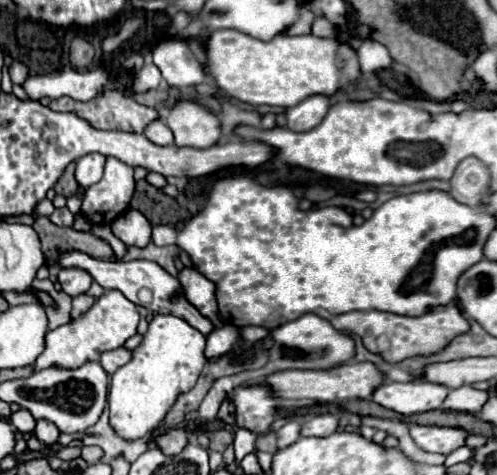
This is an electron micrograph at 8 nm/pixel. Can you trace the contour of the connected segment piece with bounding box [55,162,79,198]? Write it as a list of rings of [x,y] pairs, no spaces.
[[[71,162],[71,164],[65,168],[63,176],[59,178],[59,182],[57,182],[57,186],[55,186],[57,194],[63,194],[65,198],[69,198],[69,196],[73,196],[73,194],[75,194],[75,190],[79,188],[79,184],[77,184],[77,180],[75,180],[73,172],[75,172],[75,162]]]

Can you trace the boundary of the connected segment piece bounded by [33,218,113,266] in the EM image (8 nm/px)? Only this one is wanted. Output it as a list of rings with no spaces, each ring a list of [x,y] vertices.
[[[37,218],[33,228],[37,230],[37,234],[41,238],[43,254],[47,258],[49,266],[51,266],[51,262],[55,262],[57,250],[81,250],[95,258],[113,256],[111,246],[105,240],[93,236],[91,232],[79,232],[75,228],[59,228],[59,226],[51,224],[47,218]]]

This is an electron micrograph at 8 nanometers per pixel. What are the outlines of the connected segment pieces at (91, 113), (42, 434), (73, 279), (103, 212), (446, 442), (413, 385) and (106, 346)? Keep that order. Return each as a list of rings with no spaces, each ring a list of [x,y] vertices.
[[[103,92],[89,102],[79,102],[79,100],[65,96],[65,98],[51,100],[49,108],[55,112],[71,112],[71,114],[87,120],[93,128],[99,128],[99,130],[123,130],[123,132],[143,132],[143,128],[159,116],[159,112],[155,108],[141,106],[131,96],[121,94],[121,92]]]
[[[37,420],[35,436],[39,438],[41,444],[55,444],[55,440],[59,436],[59,428],[49,420]]]
[[[61,268],[59,270],[59,282],[65,294],[69,296],[79,296],[85,294],[91,286],[91,276],[85,270],[79,268]]]
[[[109,156],[103,178],[85,190],[81,214],[91,224],[111,224],[129,208],[133,190],[133,168]]]
[[[411,424],[411,438],[417,442],[419,448],[427,452],[441,452],[449,454],[455,448],[465,444],[467,432],[461,428],[439,428],[439,426],[421,426],[421,424]]]
[[[383,382],[379,388],[375,388],[371,400],[381,404],[387,410],[393,410],[405,418],[417,414],[417,412],[429,412],[439,410],[449,394],[449,388],[443,388],[443,384],[431,384],[431,382]]]
[[[109,290],[105,292],[87,314],[81,318],[47,332],[45,336],[45,350],[35,362],[35,370],[43,370],[49,366],[61,366],[61,368],[79,368],[87,360],[97,360],[103,352],[121,348],[131,336],[137,334],[139,326],[139,310],[137,306],[127,300],[119,290]]]

